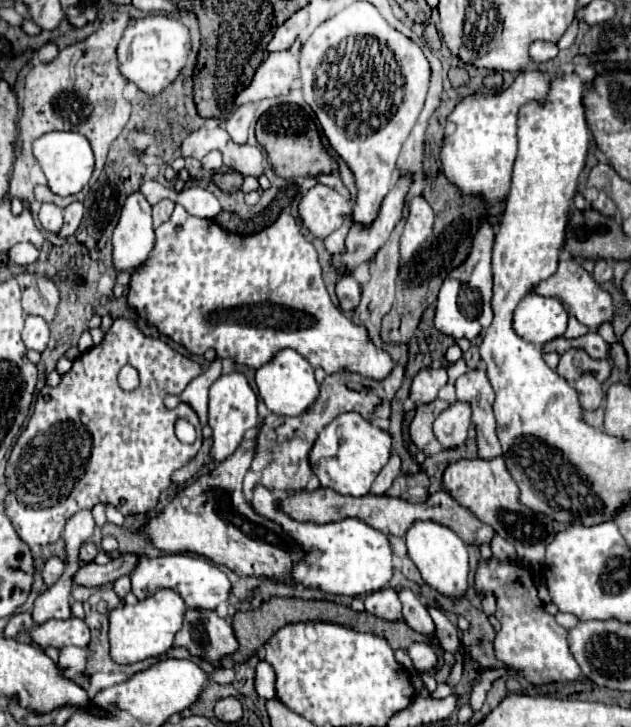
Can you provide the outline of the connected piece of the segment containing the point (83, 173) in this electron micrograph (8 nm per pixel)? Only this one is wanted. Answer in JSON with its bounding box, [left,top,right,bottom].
[32,131,94,197]

